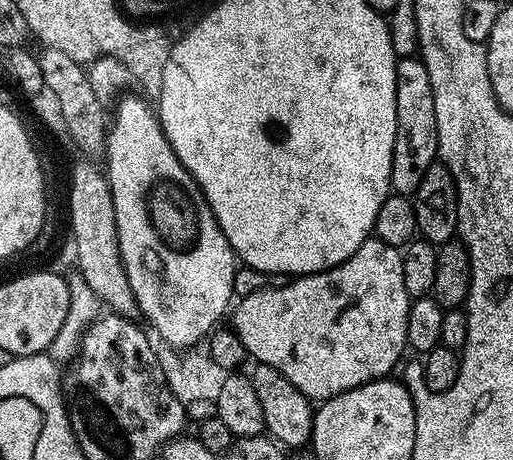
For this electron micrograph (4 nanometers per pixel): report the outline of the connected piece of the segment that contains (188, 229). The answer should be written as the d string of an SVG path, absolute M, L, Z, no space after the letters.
M129 96L133 97L125 98L116 107L115 117L113 113L107 131L108 157L105 164L105 174L113 195L123 266L135 292L138 310L151 320L150 328L155 328L167 340L165 342L170 348L187 351L198 346L198 341L203 336L204 340L222 322L219 320L223 316L223 320L228 316L233 305L231 297L235 293L237 258L198 183L163 134L156 110L141 103L140 96Z

